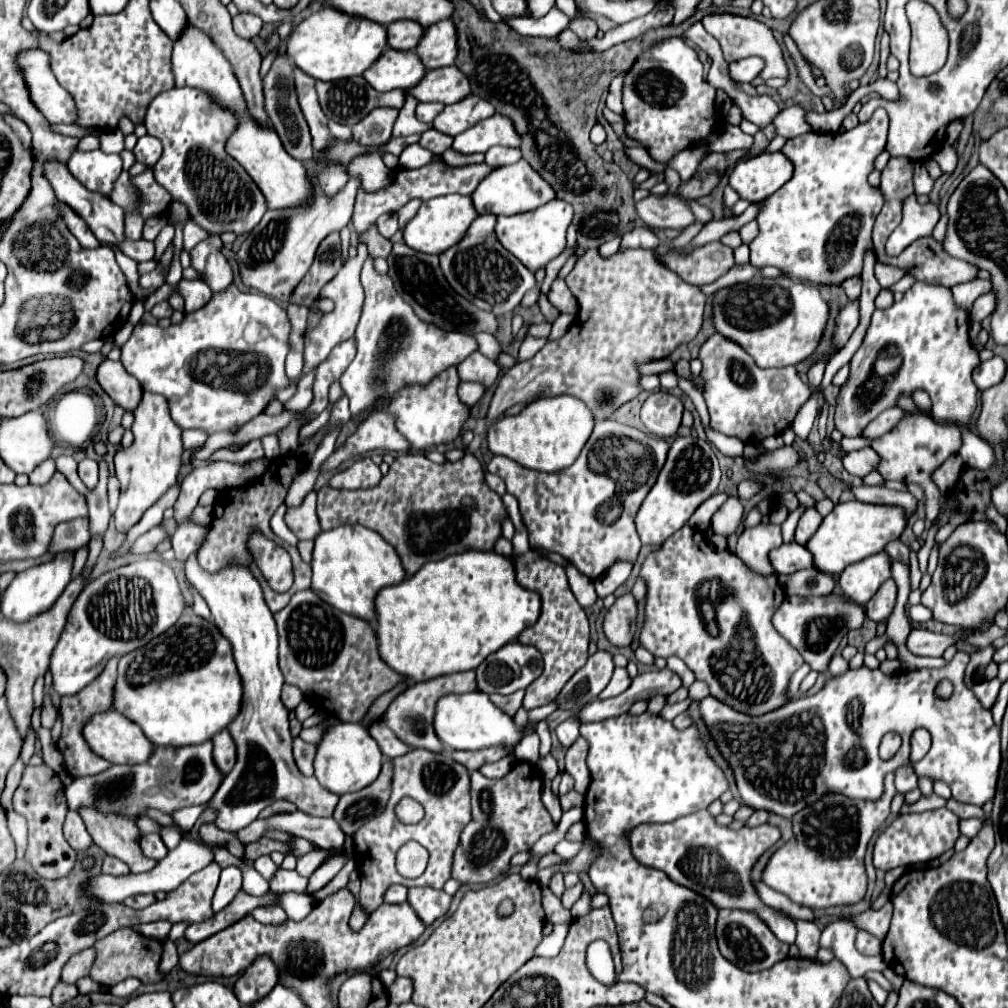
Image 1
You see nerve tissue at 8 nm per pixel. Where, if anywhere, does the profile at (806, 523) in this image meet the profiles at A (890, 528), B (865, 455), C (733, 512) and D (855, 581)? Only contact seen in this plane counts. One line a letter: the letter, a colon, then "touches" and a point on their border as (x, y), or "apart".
A: touches (814, 532)
B: apart
C: apart
D: apart

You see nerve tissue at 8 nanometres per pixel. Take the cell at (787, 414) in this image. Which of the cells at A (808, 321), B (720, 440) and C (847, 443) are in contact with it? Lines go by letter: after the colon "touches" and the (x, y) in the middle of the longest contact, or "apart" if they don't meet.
A: touches (749, 354)
B: touches (727, 434)
C: apart

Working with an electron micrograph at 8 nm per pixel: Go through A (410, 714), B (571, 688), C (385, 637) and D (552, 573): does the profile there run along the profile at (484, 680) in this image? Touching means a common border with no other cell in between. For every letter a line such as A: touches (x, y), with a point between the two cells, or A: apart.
A: touches (474, 680)
B: apart
C: touches (493, 652)
D: touches (541, 658)

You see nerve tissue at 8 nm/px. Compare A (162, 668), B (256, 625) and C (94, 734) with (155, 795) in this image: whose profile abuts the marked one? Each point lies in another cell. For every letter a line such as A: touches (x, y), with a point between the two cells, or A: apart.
A: touches (199, 743)
B: touches (217, 789)
C: touches (135, 763)

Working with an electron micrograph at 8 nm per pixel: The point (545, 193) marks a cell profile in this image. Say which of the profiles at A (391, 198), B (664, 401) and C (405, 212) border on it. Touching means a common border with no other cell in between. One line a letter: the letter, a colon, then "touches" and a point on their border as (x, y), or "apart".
A: touches (479, 182)
B: apart
C: apart

